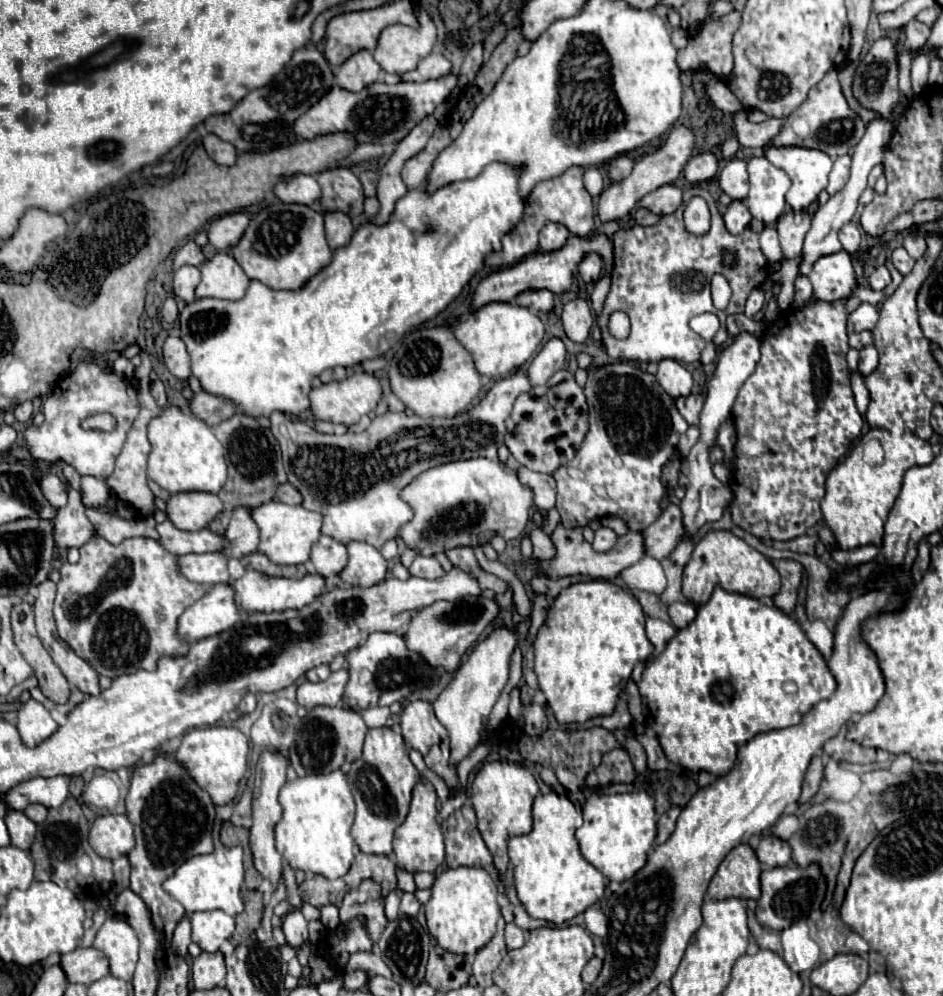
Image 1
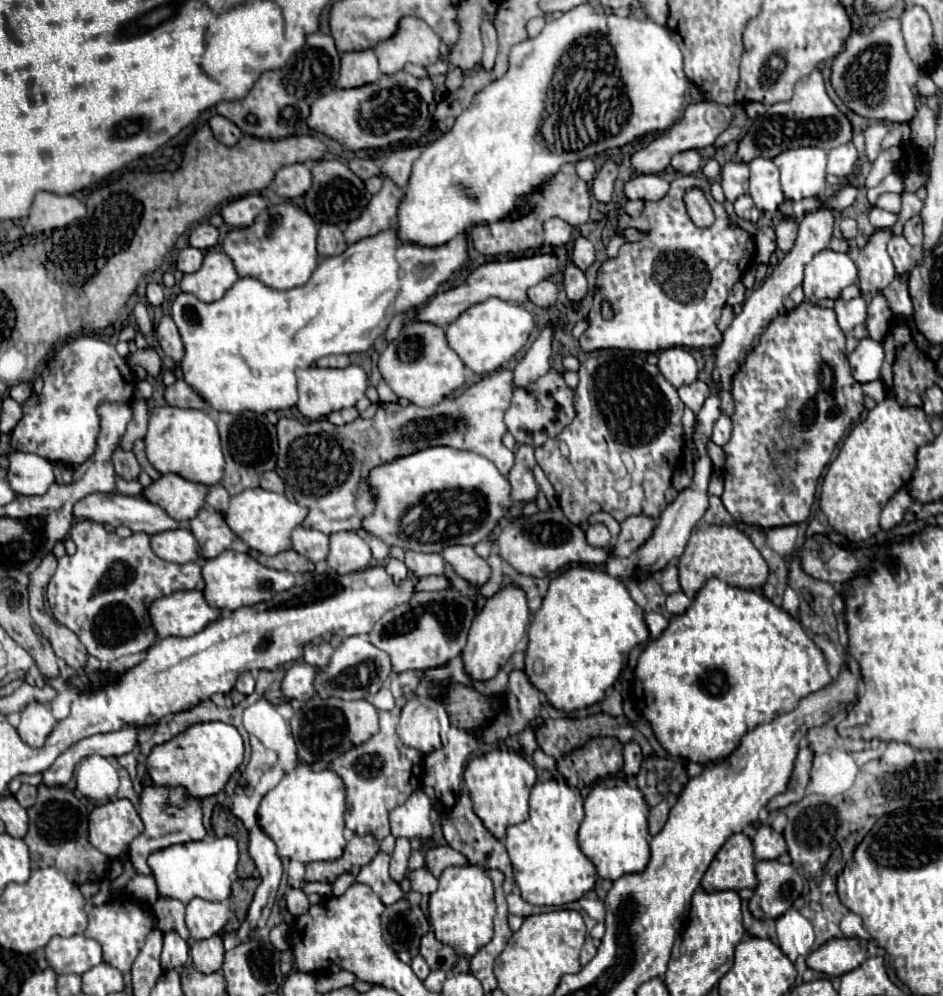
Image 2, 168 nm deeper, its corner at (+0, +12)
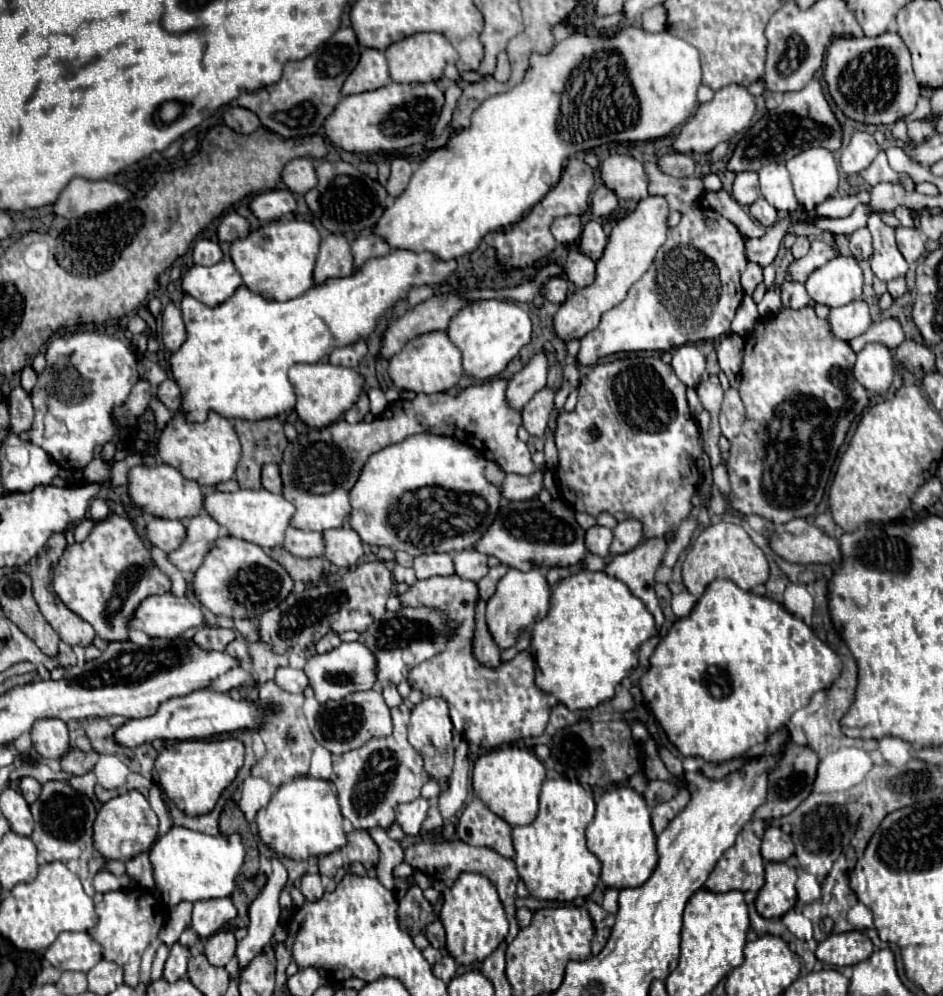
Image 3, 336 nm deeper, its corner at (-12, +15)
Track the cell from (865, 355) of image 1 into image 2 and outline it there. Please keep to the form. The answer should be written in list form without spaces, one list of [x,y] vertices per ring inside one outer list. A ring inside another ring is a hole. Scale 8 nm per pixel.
[[[863,338],[855,352],[849,354],[849,364],[851,364],[851,374],[857,382],[871,382],[879,378],[879,370],[883,364],[885,352],[883,344],[871,338]]]

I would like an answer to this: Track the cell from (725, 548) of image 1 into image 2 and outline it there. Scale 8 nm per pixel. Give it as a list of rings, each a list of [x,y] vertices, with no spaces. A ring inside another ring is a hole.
[[[709,526],[695,530],[689,538],[683,556],[679,558],[677,568],[679,568],[681,588],[689,598],[693,598],[709,578],[719,578],[725,580],[727,584],[745,590],[763,586],[769,578],[769,566],[765,558],[753,546],[753,542],[735,526]]]

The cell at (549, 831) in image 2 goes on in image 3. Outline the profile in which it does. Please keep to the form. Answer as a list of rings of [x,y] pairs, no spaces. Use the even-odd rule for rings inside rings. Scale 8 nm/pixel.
[[[561,776],[543,783],[535,821],[525,827],[513,827],[513,861],[533,897],[571,903],[577,897],[591,895],[601,875],[599,859],[585,845],[585,829],[593,821],[595,809],[591,791],[583,789],[577,780]]]

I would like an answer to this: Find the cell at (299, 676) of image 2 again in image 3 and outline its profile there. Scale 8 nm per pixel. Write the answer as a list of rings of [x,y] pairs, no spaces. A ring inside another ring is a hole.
[[[291,667],[277,669],[273,681],[289,693],[303,693],[303,689],[309,685],[309,679],[305,677],[305,673],[301,669],[291,669]]]

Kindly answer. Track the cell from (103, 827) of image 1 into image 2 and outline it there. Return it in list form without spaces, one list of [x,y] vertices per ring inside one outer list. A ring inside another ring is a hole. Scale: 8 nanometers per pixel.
[[[129,800],[97,806],[89,814],[89,842],[109,858],[117,858],[143,832],[141,818]]]

